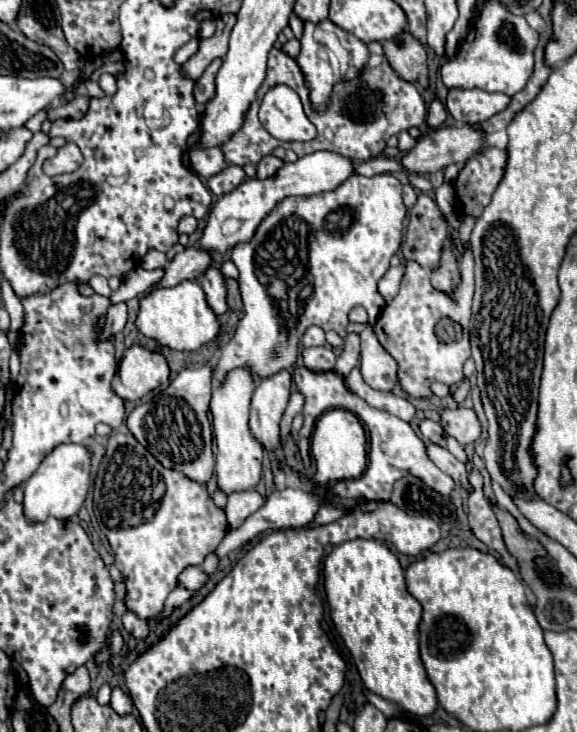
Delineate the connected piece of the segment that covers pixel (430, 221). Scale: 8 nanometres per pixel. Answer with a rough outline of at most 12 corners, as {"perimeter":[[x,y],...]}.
{"perimeter":[[420,193],[408,215],[404,257],[436,269],[448,223]]}

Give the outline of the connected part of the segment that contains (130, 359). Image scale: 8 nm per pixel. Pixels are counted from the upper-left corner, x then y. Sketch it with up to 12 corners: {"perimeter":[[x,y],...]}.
{"perimeter":[[132,345],[112,389],[124,401],[148,395],[170,375],[162,353]]}

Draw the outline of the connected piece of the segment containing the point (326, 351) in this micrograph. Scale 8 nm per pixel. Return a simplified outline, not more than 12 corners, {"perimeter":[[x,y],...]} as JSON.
{"perimeter":[[330,347],[302,351],[308,369],[332,371],[336,355]]}

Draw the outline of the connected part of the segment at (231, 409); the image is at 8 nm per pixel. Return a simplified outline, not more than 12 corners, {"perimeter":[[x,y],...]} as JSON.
{"perimeter":[[254,377],[214,389],[216,479],[226,495],[258,485],[264,451],[250,437]]}

